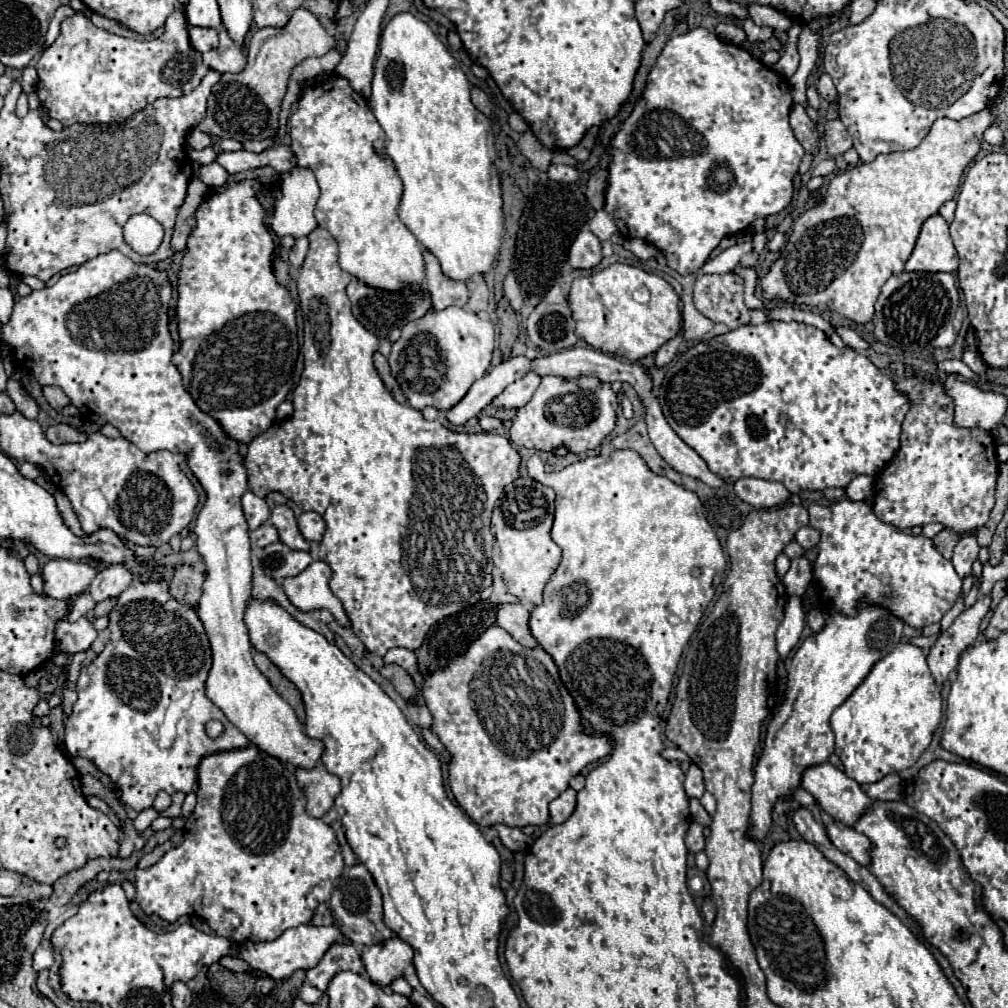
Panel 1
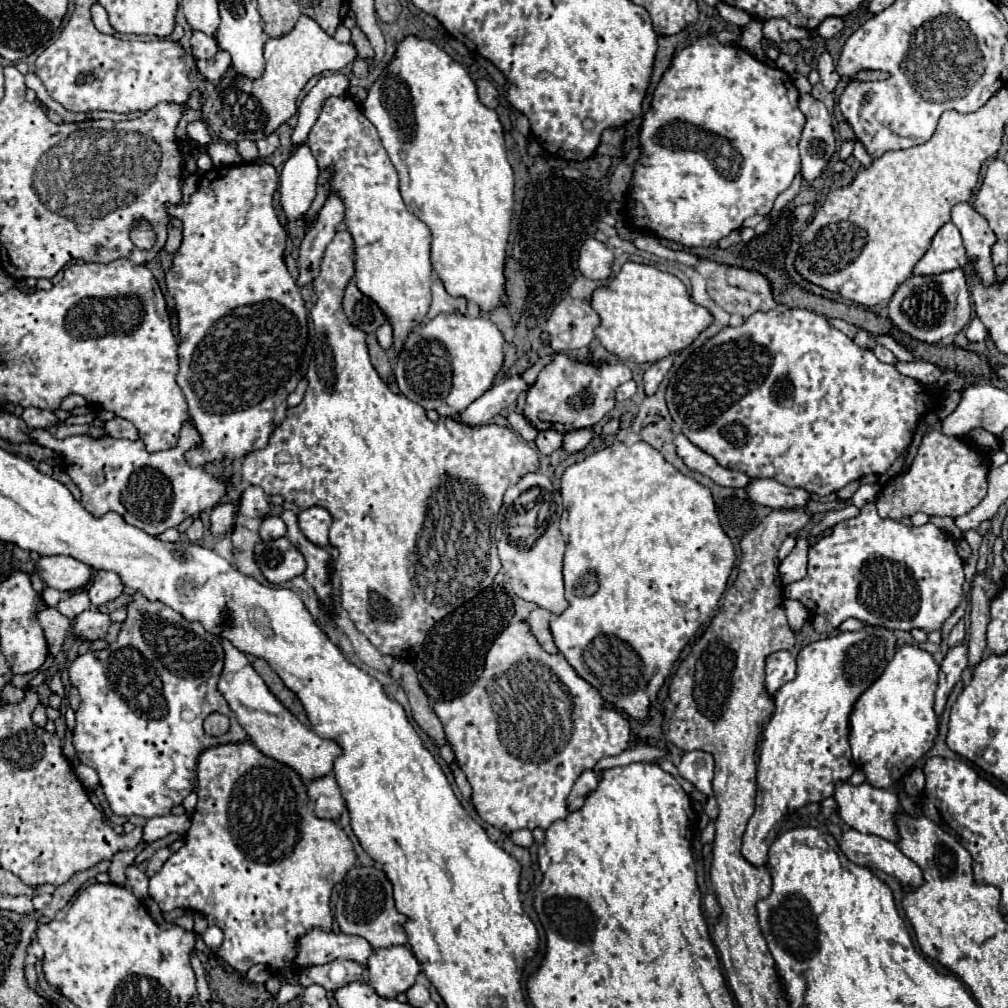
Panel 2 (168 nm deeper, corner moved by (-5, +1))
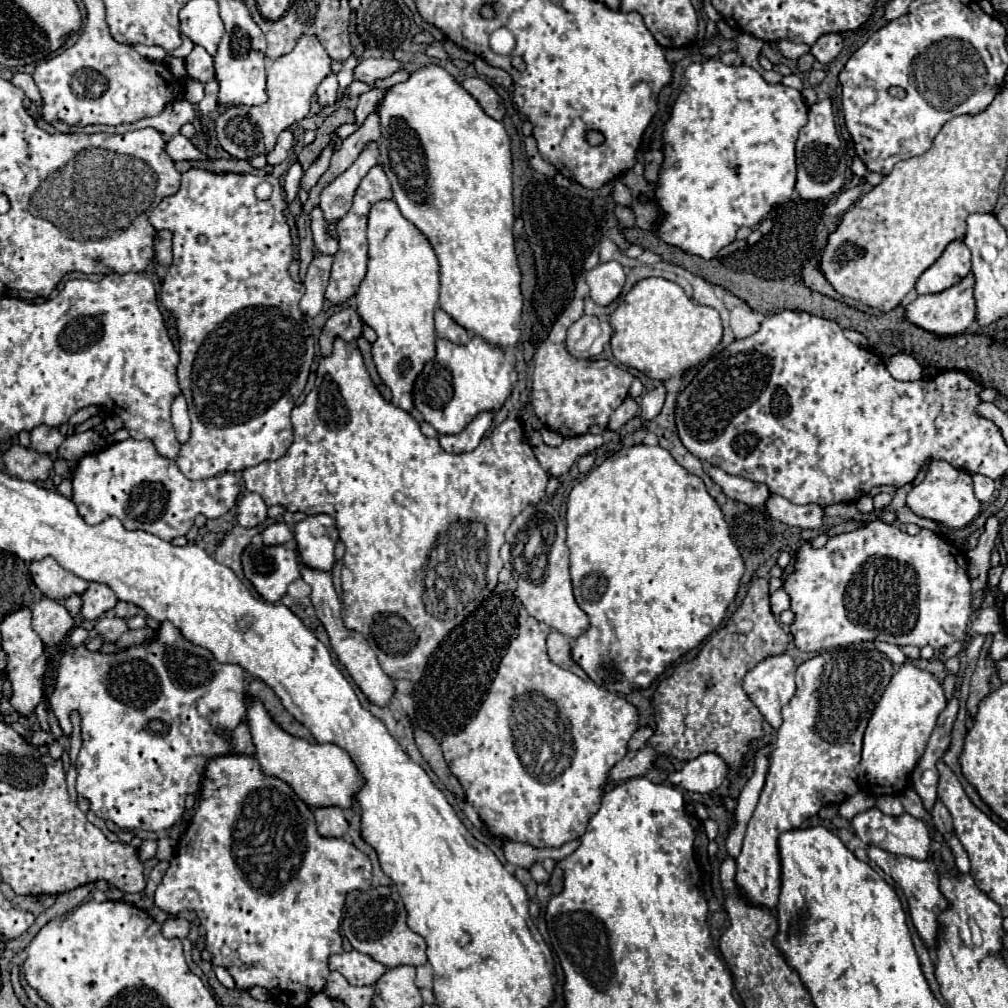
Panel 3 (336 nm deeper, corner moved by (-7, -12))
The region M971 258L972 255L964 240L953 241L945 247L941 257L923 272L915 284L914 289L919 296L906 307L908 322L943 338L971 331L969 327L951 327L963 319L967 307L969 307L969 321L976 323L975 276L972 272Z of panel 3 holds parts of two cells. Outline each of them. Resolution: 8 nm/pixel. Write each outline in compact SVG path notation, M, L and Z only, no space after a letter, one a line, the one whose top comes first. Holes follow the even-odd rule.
M957 240L945 247L941 257L919 277L914 289L918 295L941 293L961 282L972 273L972 255L964 240Z
M969 273L967 277L964 277L961 282L941 293L932 293L927 295L919 295L913 303L907 305L906 316L907 320L916 327L921 327L925 331L929 331L931 334L941 335L943 338L947 338L950 335L964 334L970 332L969 327L951 327L955 325L957 321L963 319L963 313L965 309L969 307L969 321L976 323L976 300L974 298L974 283L975 276Z

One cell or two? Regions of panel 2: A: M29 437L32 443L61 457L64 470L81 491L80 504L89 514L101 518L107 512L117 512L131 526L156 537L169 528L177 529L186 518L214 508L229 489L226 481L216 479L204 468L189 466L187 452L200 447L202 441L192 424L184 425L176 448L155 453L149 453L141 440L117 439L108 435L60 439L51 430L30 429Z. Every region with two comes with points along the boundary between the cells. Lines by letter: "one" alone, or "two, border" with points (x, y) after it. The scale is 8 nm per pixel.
A: one

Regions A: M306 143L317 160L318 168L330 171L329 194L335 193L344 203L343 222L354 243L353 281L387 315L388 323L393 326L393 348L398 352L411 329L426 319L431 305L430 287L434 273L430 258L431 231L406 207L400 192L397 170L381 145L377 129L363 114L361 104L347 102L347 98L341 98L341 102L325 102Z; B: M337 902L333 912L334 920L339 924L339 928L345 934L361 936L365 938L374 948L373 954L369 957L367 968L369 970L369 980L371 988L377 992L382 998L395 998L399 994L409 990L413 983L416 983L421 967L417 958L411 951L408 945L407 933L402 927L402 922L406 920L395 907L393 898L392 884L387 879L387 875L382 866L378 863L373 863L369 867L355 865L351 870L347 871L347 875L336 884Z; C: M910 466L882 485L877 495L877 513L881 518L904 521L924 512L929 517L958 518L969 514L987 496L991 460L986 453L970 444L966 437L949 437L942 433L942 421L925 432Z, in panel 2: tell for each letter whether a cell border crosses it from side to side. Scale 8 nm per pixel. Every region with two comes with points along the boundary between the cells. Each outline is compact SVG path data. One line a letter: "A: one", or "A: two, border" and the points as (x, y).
A: one
B: two, border (407, 945), (390, 945), (374, 950)
C: one

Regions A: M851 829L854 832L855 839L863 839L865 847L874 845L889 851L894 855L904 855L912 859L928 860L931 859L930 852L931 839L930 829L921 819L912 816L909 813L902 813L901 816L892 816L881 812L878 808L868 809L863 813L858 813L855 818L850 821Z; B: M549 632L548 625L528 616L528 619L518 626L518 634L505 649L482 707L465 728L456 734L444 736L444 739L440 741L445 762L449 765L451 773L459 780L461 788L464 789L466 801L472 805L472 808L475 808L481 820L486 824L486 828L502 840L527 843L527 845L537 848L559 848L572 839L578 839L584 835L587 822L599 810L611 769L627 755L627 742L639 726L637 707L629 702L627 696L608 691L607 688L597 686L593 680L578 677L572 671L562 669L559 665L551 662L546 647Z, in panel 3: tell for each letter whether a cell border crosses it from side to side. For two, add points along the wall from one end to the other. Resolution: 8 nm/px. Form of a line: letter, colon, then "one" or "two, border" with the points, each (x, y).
A: one
B: one

